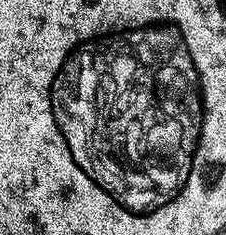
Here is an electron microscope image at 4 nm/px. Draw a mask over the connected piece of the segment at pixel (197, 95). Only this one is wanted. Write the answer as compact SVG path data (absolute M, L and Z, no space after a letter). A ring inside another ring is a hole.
M147 19L147 23L107 27L107 31L95 31L95 35L79 39L79 43L75 43L75 47L59 59L59 67L55 67L55 75L51 75L51 83L47 83L47 111L51 111L51 123L55 123L59 139L63 139L67 159L75 163L75 171L79 171L79 175L83 175L83 179L99 191L99 195L107 195L107 199L119 207L119 215L131 215L131 219L151 219L151 215L159 215L163 207L171 207L171 203L187 191L187 183L191 183L195 159L199 159L199 151L203 151L203 127L207 127L207 87L203 87L203 71L199 71L199 63L195 63L195 55L191 55L191 43L187 43L183 27L179 27L175 19Z

